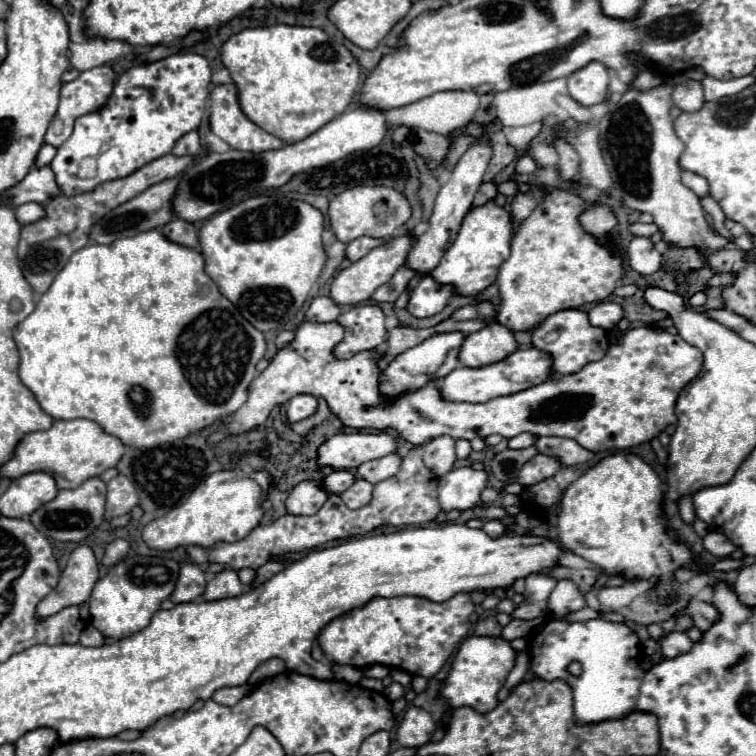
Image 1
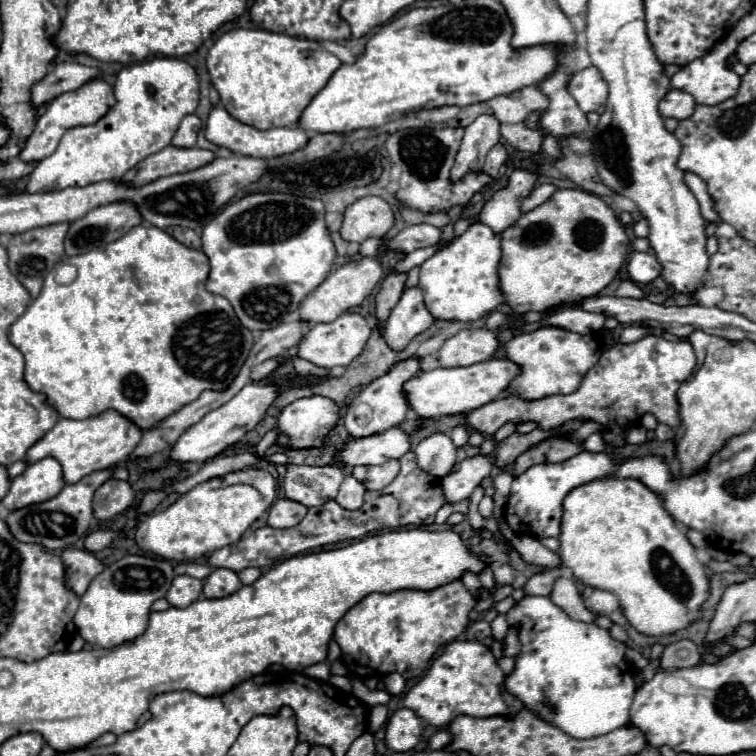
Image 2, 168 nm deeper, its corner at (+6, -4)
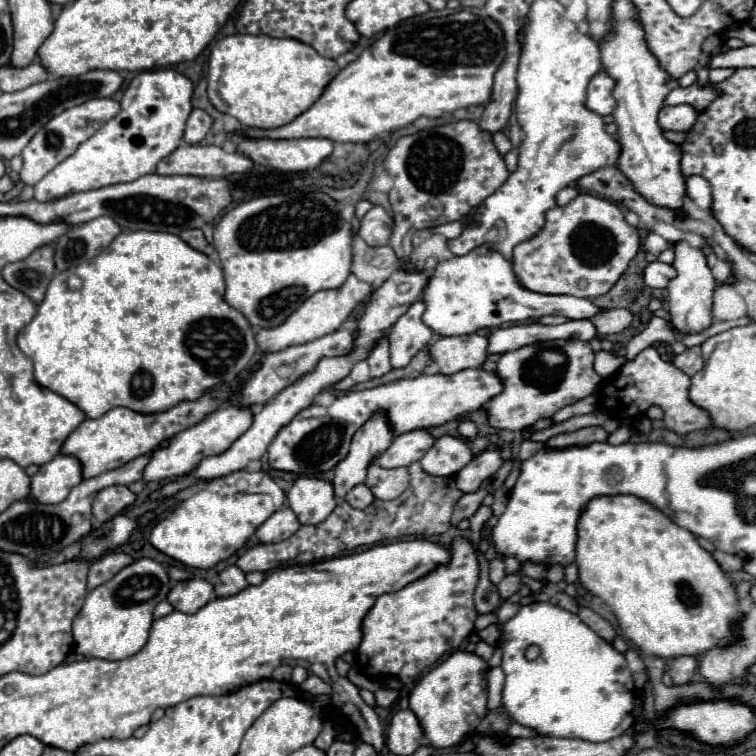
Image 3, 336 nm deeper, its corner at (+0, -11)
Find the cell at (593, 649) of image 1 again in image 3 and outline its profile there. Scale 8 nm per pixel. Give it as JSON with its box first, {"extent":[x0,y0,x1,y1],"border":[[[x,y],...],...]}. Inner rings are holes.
{"extent":[501,603,633,743],"border":[[[531,603],[521,607],[517,615],[503,625],[503,637],[501,669],[505,673],[505,683],[501,701],[515,723],[541,735],[577,737],[593,743],[615,739],[633,727],[633,679],[625,657],[615,651],[611,643],[595,635],[595,631],[591,631],[591,627],[587,627],[575,613],[551,603]],[[529,645],[537,645],[541,649],[541,655],[533,661],[525,657],[525,649]]]}

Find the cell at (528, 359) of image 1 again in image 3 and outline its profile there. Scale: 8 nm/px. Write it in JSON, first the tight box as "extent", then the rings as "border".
{"extent":[269,369,503,475],"border":[[[465,369],[453,375],[419,375],[391,381],[375,389],[351,391],[343,397],[337,397],[333,405],[319,407],[311,405],[295,415],[295,419],[285,425],[269,447],[269,467],[297,473],[297,475],[317,475],[333,469],[349,453],[351,439],[355,431],[367,423],[375,413],[385,411],[389,427],[395,435],[409,433],[415,429],[427,429],[443,425],[447,421],[459,419],[461,415],[481,409],[491,397],[503,389],[495,373],[483,369]]]}

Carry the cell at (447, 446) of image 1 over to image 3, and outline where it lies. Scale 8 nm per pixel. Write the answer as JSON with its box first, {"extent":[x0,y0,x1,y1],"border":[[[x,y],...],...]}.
{"extent":[421,435,473,475],"border":[[[445,435],[435,441],[435,445],[421,459],[421,467],[429,475],[455,475],[473,459],[473,453],[463,437]]]}

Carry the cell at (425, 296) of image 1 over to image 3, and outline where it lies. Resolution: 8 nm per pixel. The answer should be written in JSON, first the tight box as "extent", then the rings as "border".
{"extent":[389,301,435,367],"border":[[[417,301],[409,307],[409,311],[397,319],[397,323],[389,331],[389,349],[391,349],[391,367],[405,367],[415,353],[425,349],[435,333],[421,321],[425,311],[425,303]]]}

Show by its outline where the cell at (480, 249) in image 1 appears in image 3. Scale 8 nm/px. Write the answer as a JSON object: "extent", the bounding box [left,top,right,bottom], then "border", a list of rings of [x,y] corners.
{"extent":[423,247,601,335],"border":[[[477,247],[463,257],[453,257],[439,263],[423,291],[423,303],[427,305],[423,323],[437,335],[469,335],[479,329],[495,329],[503,323],[519,323],[539,319],[543,315],[589,319],[601,311],[589,299],[571,295],[543,295],[525,289],[517,281],[513,265],[489,247]]]}

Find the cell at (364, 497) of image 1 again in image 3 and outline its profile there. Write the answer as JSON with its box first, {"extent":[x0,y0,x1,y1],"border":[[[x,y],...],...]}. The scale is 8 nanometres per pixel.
{"extent":[345,485,375,509],"border":[[[355,485],[347,495],[345,495],[345,501],[351,505],[351,507],[355,507],[355,509],[365,509],[367,505],[371,505],[371,501],[373,501],[375,497],[373,497],[373,493],[367,489],[367,485]]]}

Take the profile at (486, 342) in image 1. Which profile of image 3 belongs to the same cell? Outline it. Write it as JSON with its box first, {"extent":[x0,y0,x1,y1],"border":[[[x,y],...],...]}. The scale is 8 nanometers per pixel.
{"extent":[427,333,487,375],"border":[[[477,333],[439,337],[427,349],[431,359],[439,365],[439,371],[451,375],[463,369],[481,367],[487,357],[487,339]]]}

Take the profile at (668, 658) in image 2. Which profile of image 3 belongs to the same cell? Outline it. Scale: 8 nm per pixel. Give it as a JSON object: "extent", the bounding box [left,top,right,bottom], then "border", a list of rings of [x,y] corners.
{"extent":[667,657,697,685],"border":[[[675,657],[675,659],[667,659],[667,669],[669,675],[673,679],[675,685],[683,685],[689,683],[695,669],[697,669],[697,659],[695,657]]]}

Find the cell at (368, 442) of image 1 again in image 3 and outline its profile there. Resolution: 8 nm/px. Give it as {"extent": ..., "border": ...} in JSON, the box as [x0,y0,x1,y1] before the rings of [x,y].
{"extent":[377,431,435,469],"border":[[[409,431],[403,435],[397,435],[389,447],[389,451],[385,451],[377,463],[381,467],[393,469],[393,467],[407,467],[413,461],[419,461],[431,447],[433,447],[435,439],[429,431]]]}

